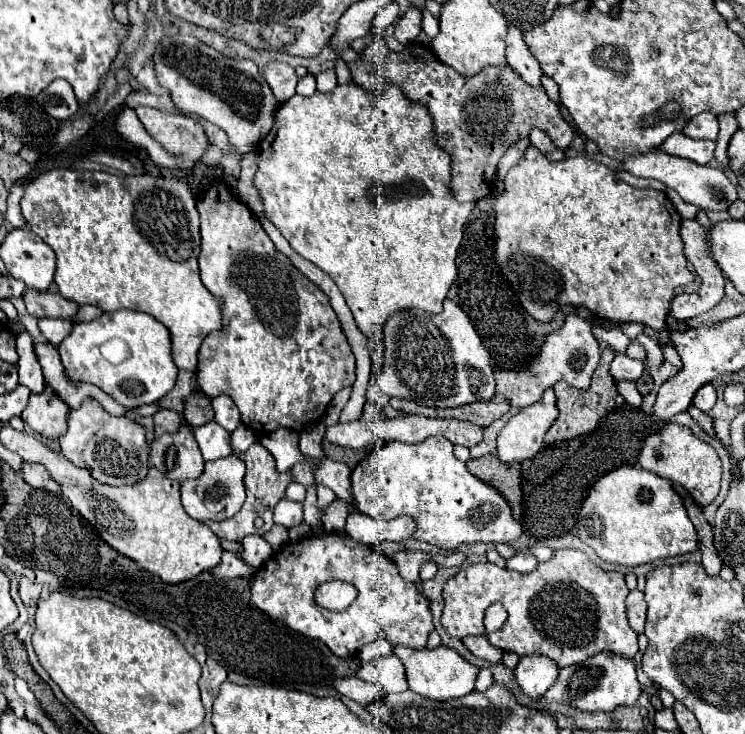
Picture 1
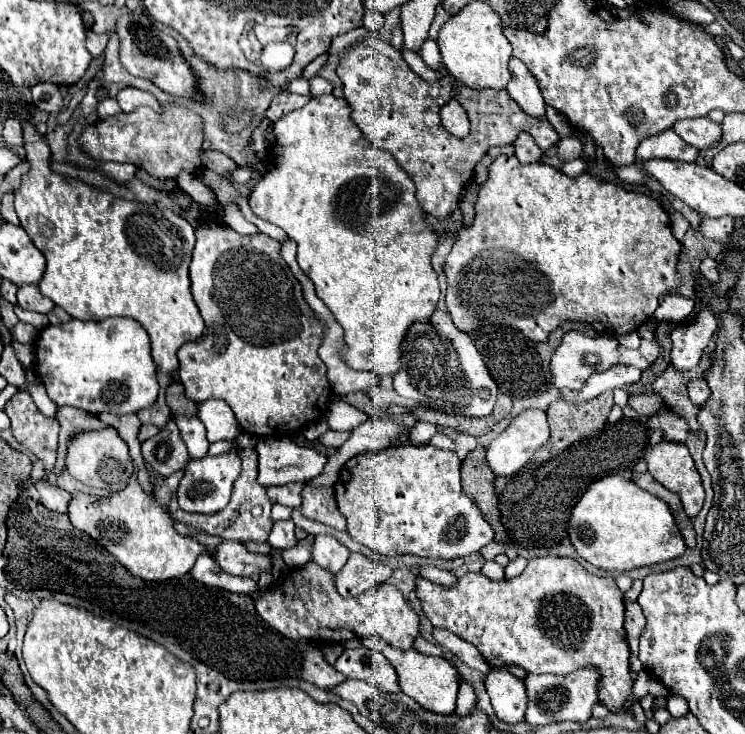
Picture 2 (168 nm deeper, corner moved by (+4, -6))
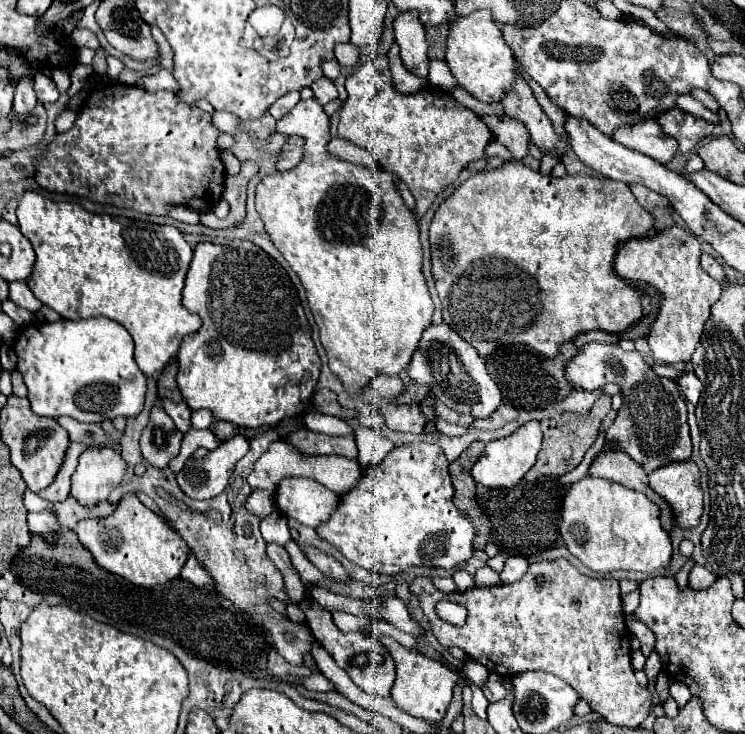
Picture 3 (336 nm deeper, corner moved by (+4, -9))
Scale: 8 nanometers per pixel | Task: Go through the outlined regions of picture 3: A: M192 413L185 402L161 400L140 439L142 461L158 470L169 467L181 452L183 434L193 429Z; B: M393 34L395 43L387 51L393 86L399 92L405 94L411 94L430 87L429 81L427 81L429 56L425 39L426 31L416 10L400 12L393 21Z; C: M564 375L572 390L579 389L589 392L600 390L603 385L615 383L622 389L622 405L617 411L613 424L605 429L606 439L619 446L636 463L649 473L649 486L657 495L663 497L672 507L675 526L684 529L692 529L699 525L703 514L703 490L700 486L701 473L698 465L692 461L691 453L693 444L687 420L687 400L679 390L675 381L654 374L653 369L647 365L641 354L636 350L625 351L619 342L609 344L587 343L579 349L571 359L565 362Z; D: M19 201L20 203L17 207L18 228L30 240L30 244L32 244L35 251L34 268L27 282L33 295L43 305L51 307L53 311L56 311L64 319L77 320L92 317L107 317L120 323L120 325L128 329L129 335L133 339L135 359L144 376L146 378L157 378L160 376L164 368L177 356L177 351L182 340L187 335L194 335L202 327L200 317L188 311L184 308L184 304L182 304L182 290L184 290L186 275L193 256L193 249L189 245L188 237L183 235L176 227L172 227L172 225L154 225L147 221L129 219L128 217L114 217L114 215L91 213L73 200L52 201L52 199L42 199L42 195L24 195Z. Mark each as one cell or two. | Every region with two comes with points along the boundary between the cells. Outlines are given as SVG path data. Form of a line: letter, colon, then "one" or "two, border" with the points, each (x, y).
A: two, border (160, 403), (161, 407), (171, 418), (175, 428), (183, 433)
B: two, border (395, 42), (399, 47), (399, 56), (403, 64), (417, 76), (426, 78)
C: two, border (690, 458), (668, 462), (658, 466), (649, 473)
D: one

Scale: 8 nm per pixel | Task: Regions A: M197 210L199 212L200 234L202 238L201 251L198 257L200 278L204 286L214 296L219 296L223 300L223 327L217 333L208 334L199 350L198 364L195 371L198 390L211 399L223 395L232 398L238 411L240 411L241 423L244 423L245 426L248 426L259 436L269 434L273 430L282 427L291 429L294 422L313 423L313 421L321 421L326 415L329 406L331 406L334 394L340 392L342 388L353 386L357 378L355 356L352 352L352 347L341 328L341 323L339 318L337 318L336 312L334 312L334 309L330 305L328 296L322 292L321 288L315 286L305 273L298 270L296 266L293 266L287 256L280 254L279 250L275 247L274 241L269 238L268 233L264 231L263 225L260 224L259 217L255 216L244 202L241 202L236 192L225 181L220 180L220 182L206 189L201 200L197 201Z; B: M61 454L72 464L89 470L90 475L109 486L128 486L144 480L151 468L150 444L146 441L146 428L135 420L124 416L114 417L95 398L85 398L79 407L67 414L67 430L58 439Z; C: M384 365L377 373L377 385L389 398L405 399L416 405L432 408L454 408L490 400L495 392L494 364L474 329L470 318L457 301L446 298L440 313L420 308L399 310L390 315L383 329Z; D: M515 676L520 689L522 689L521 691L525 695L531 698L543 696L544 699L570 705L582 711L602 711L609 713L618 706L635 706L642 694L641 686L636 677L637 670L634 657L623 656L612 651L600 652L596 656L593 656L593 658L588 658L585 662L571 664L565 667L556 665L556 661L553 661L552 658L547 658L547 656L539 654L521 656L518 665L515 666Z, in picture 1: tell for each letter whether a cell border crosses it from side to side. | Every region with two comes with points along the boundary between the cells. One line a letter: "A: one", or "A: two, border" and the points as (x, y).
A: one
B: one
C: one
D: two, border (561, 667), (557, 678), (543, 695)

